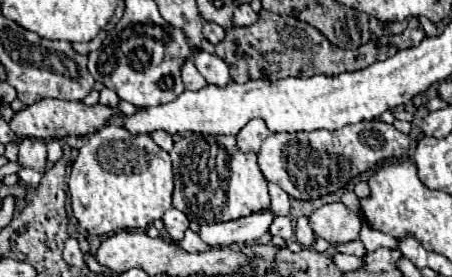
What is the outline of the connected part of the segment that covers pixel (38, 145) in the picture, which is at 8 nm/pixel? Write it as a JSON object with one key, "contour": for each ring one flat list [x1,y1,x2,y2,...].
{"contour":[[25,137,19,145,19,157,17,157,19,167,29,167,39,173,47,169,47,149,43,139,35,137]]}

